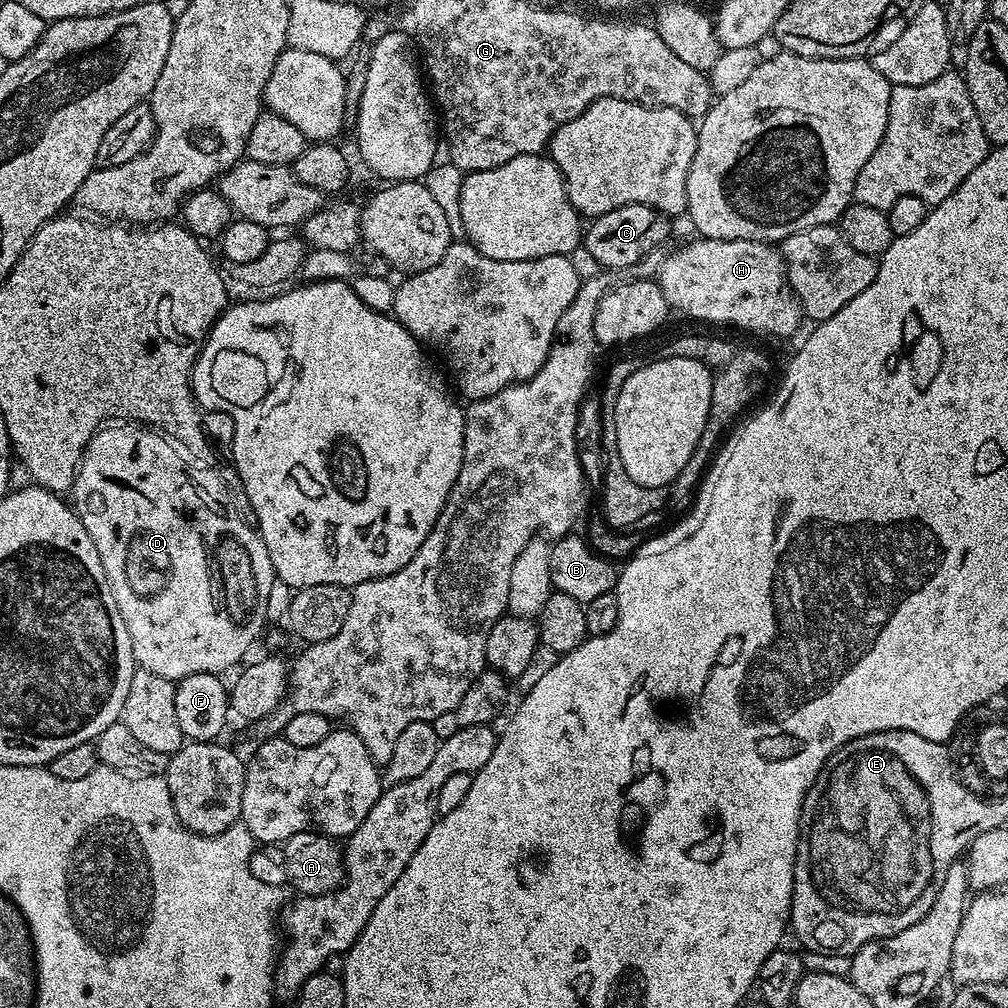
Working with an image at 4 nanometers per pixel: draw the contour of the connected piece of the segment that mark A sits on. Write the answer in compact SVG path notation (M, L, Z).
M303 832L294 834L294 838L284 840L281 844L266 844L257 847L250 858L250 870L258 882L266 882L266 886L277 890L293 888L293 893L301 896L317 896L333 892L344 883L344 853L341 845L331 836L324 836L321 832Z

